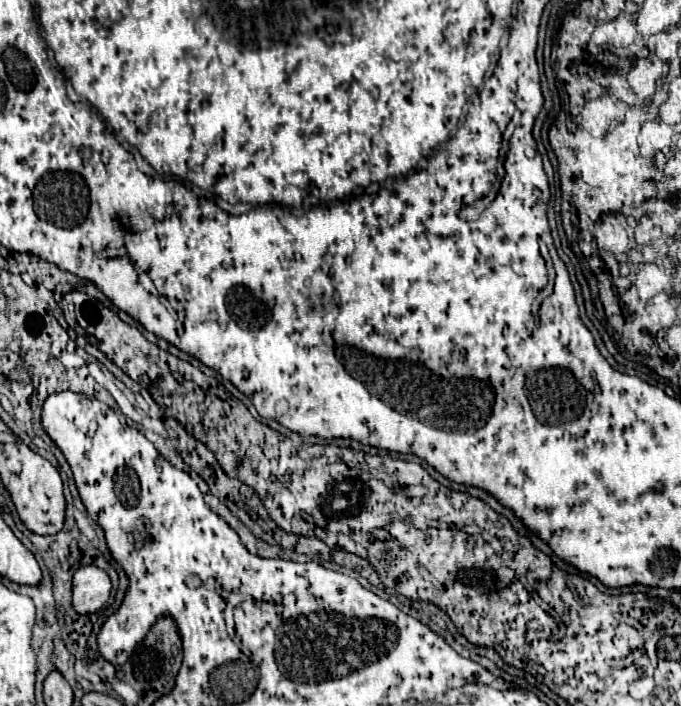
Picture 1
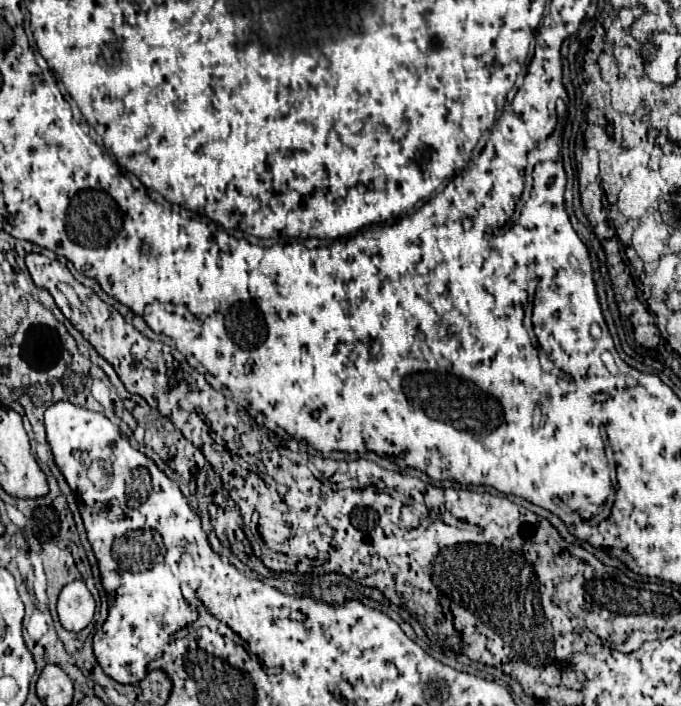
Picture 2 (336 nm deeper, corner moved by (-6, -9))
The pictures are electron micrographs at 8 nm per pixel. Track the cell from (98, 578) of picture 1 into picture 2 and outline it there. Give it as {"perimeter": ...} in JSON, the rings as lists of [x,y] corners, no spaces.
{"perimeter":[[[84,581],[68,583],[58,595],[58,619],[68,631],[82,631],[94,617],[96,603]]]}

